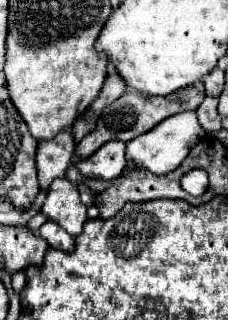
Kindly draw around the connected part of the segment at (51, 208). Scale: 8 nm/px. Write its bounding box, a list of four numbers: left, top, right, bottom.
[42,178,86,236]

